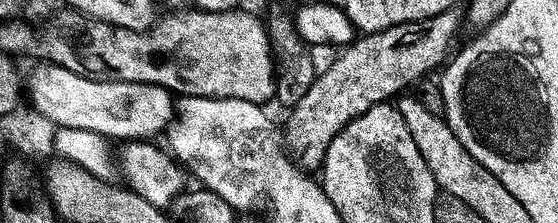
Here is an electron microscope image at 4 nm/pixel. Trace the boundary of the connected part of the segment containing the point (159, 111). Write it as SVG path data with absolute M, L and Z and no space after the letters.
M52 63L42 64L41 67L42 69L35 70L30 77L28 74L27 97L32 107L41 112L43 116L46 116L51 123L57 126L58 130L78 129L79 131L91 131L106 139L114 139L113 137L115 137L121 141L120 143L128 143L157 139L161 132L164 134L174 124L175 97L168 89L160 89L158 85L93 81L90 77L72 73Z

